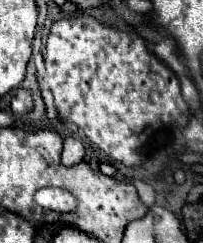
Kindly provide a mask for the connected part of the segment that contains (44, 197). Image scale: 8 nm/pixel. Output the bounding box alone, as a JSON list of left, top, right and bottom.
[39,187,77,213]

